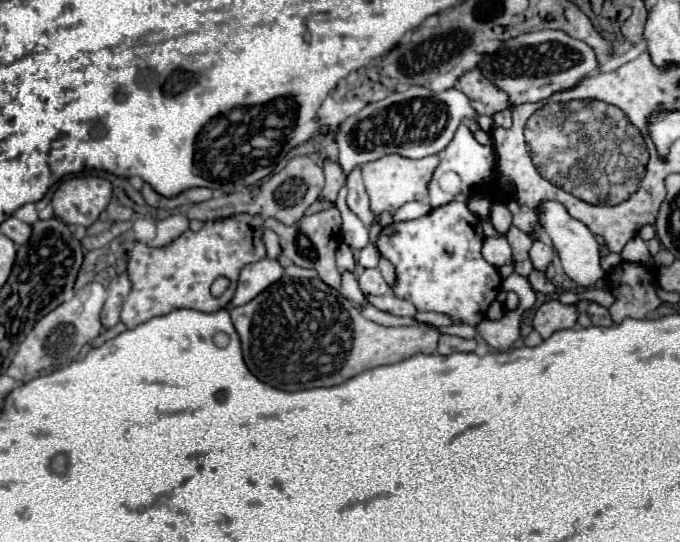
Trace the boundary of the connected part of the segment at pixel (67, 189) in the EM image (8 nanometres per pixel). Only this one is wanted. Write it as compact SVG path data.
M84 176L64 180L54 198L54 216L68 226L92 226L102 210L106 210L112 196L112 186L104 178Z

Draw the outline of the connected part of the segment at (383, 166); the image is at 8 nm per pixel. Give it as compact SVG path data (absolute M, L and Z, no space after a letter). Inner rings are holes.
M390 154L390 156L382 156L380 160L374 160L374 162L368 162L368 164L362 166L366 192L370 196L370 208L376 216L374 222L368 226L372 244L378 240L378 234L382 232L380 218L378 218L382 212L394 214L406 202L426 200L428 184L430 184L434 170L438 168L438 164L440 164L438 156L426 156L426 158L420 158L420 160L410 160L410 158L404 158L404 156L398 156L398 154Z

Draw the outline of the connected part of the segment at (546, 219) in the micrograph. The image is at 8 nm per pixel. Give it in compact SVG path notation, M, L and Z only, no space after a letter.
M556 200L542 202L542 206L538 206L536 214L538 214L538 222L540 222L542 230L552 240L552 246L560 258L560 264L562 264L566 276L584 288L590 288L596 282L600 282L604 278L604 270L600 266L600 252L598 252L598 242L594 238L594 234L582 222L572 218L568 214L568 210Z

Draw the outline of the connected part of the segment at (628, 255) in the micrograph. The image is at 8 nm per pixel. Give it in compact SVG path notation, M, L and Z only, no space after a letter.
M634 236L626 246L624 250L620 252L622 260L624 262L640 262L640 264L652 264L654 258L648 254L648 246L646 242L640 238L640 236Z

